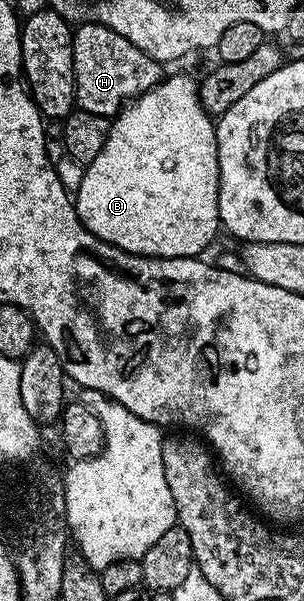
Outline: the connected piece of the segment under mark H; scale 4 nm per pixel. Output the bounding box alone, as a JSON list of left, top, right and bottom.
[72,22,163,118]

